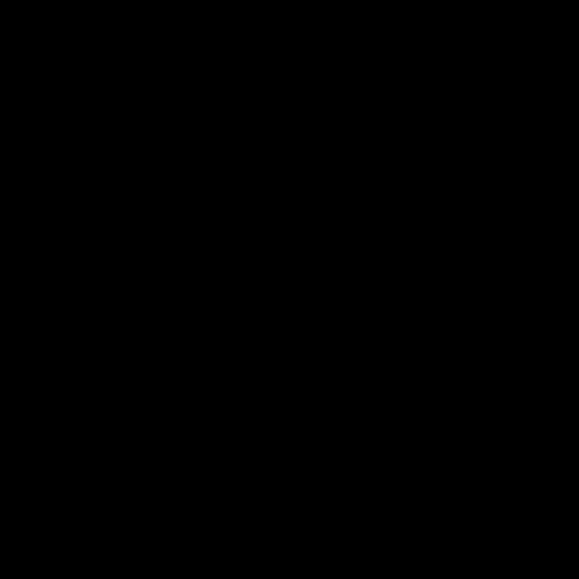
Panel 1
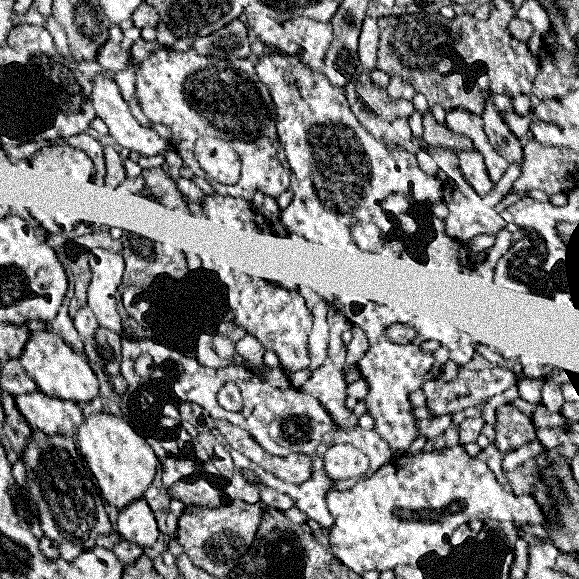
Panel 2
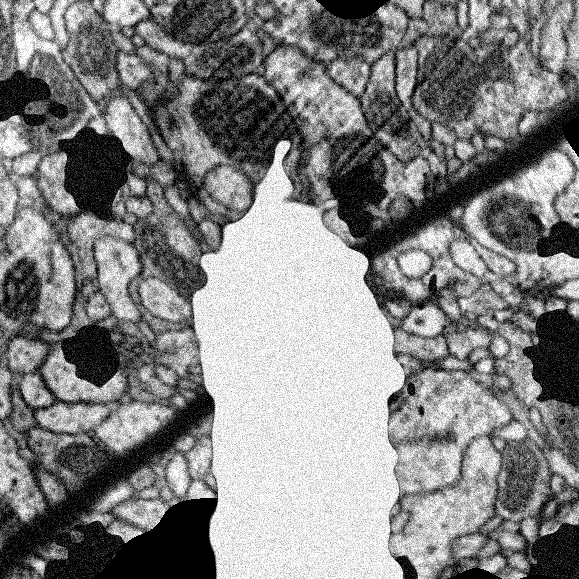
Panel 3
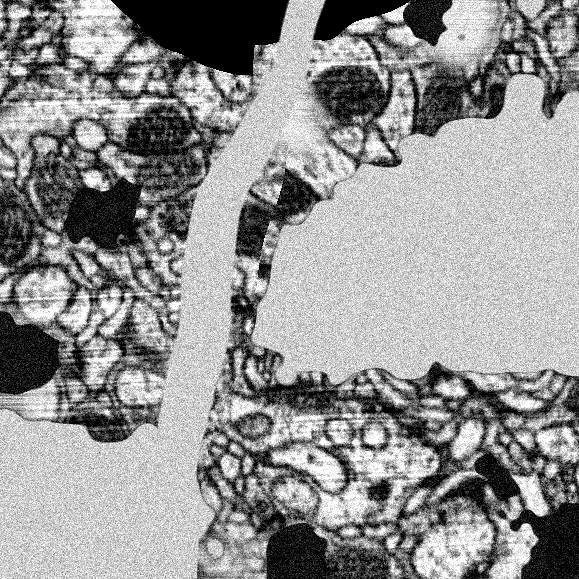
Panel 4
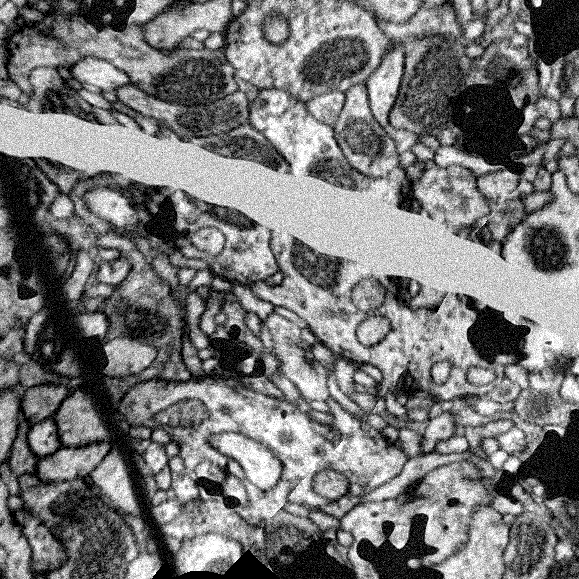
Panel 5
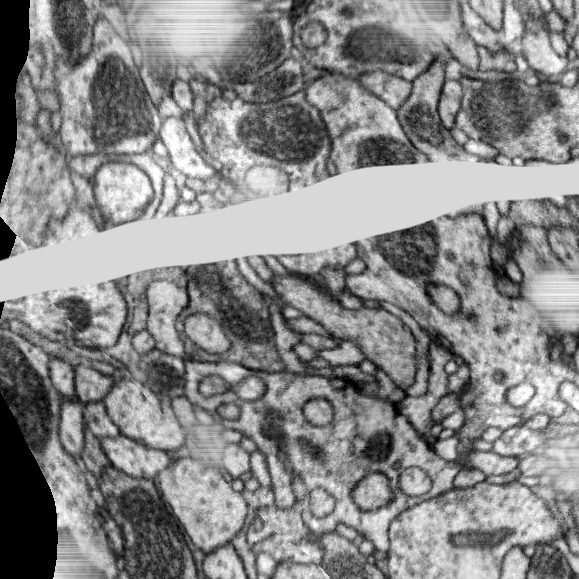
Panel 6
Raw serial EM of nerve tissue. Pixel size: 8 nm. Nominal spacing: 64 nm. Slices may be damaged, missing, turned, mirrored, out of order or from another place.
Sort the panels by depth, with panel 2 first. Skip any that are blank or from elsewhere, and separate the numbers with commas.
2, 6, 3, 5, 4

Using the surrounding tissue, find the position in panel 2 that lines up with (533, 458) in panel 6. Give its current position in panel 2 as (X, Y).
(462, 419)

